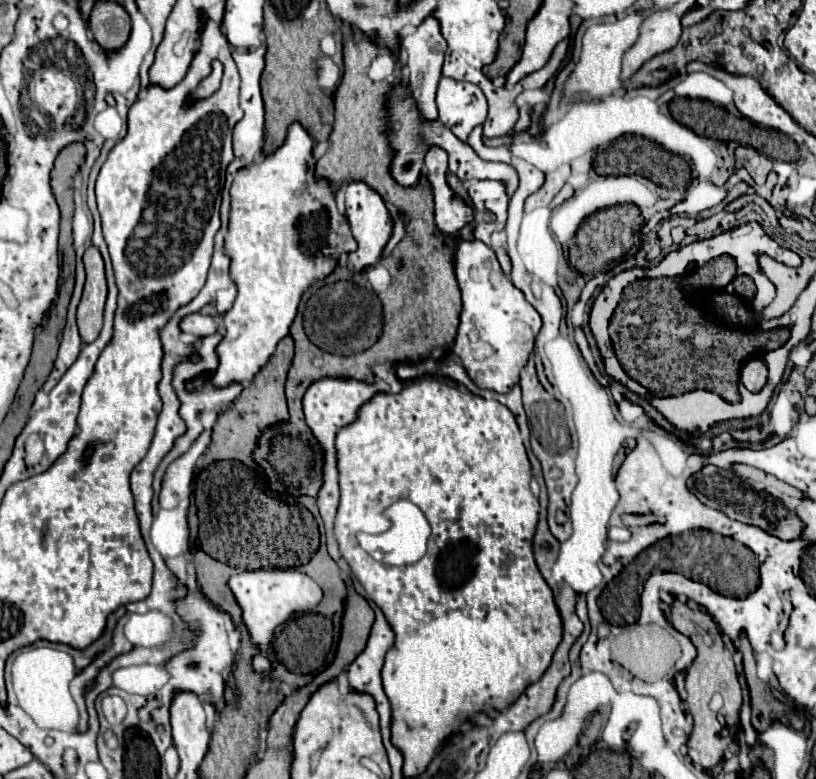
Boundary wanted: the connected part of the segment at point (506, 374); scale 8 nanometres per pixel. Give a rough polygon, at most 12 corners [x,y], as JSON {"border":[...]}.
{"border":[[458,242],[452,352],[478,388],[518,384],[542,320],[484,242]]}

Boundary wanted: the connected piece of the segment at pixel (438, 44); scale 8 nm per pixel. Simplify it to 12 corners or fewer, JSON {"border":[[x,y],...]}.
{"border":[[428,16],[406,52],[410,92],[424,120],[438,120],[436,88],[444,50],[440,22]]}

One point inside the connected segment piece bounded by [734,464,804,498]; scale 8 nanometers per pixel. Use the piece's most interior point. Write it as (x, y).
(757, 478)

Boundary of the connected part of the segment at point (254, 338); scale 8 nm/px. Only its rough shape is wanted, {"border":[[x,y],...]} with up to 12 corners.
{"border":[[316,142],[234,176],[238,298],[214,386],[246,384],[302,294],[356,250]]}

